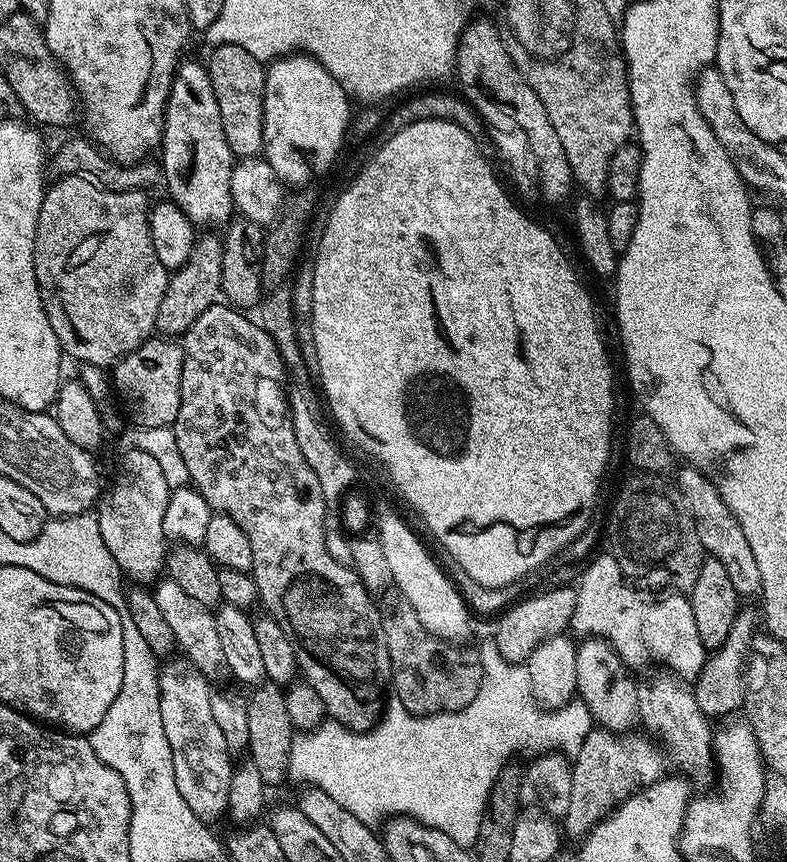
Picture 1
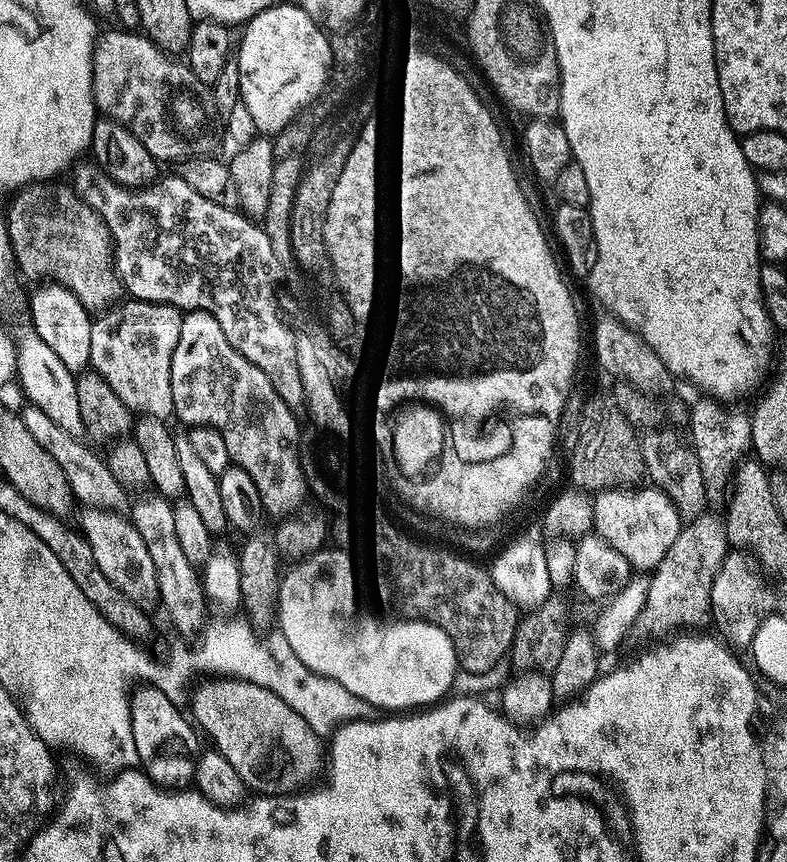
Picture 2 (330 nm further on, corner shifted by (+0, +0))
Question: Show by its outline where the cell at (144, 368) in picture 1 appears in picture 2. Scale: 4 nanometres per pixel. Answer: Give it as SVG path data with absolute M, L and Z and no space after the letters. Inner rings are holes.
M121 299L111 308L93 319L90 330L90 368L106 378L110 390L122 398L122 402L137 417L153 416L167 420L173 415L174 394L170 394L170 362L174 358L174 346L178 346L178 330L182 328L181 309L169 304L149 300Z

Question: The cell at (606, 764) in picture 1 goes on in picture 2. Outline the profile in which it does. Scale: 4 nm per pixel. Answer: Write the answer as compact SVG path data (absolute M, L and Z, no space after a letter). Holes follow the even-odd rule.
M705 514L685 523L674 545L649 579L646 603L632 623L631 637L658 642L673 637L679 630L702 630L706 625L709 627L713 621L713 582L729 551L728 536L719 517L716 519L712 514Z

